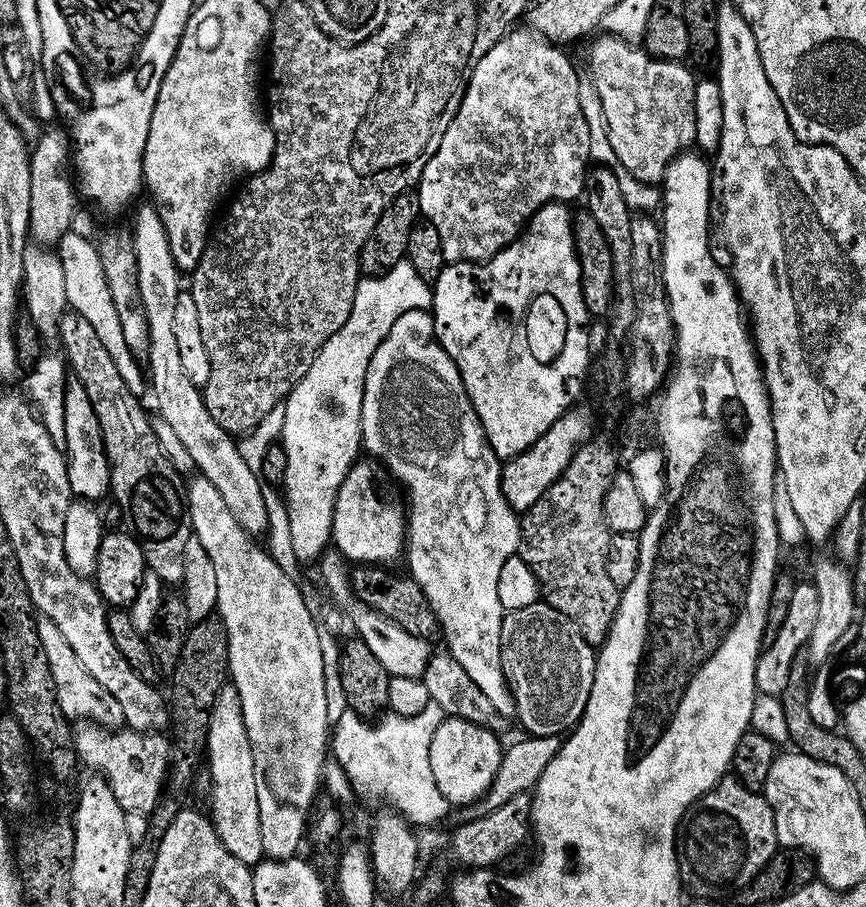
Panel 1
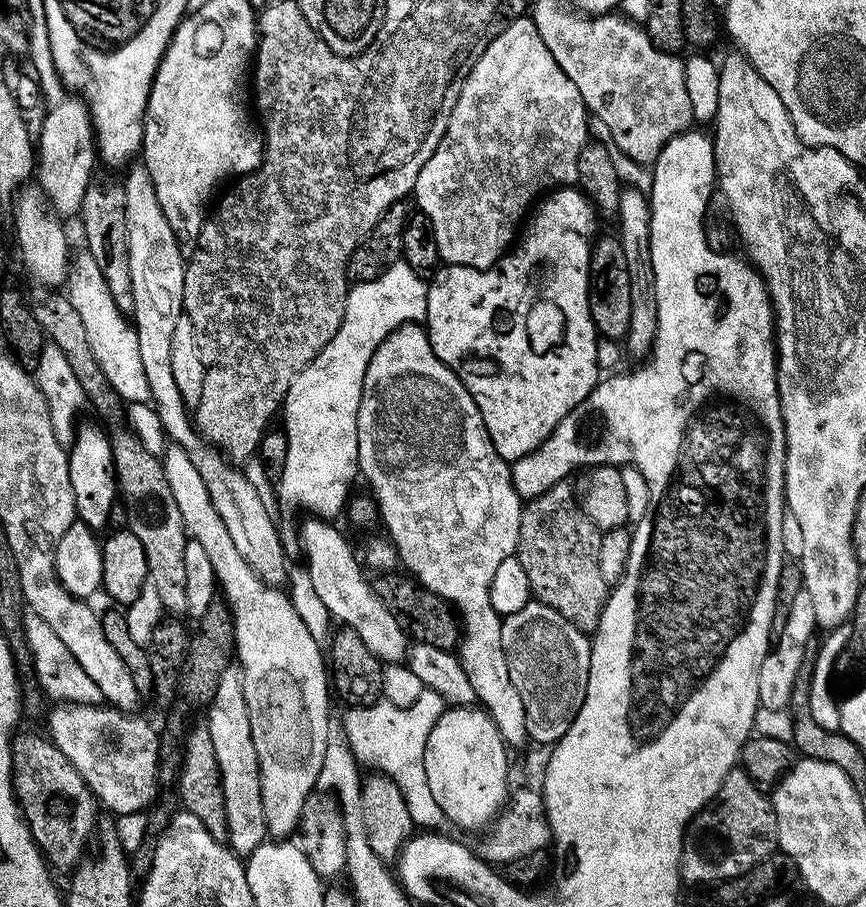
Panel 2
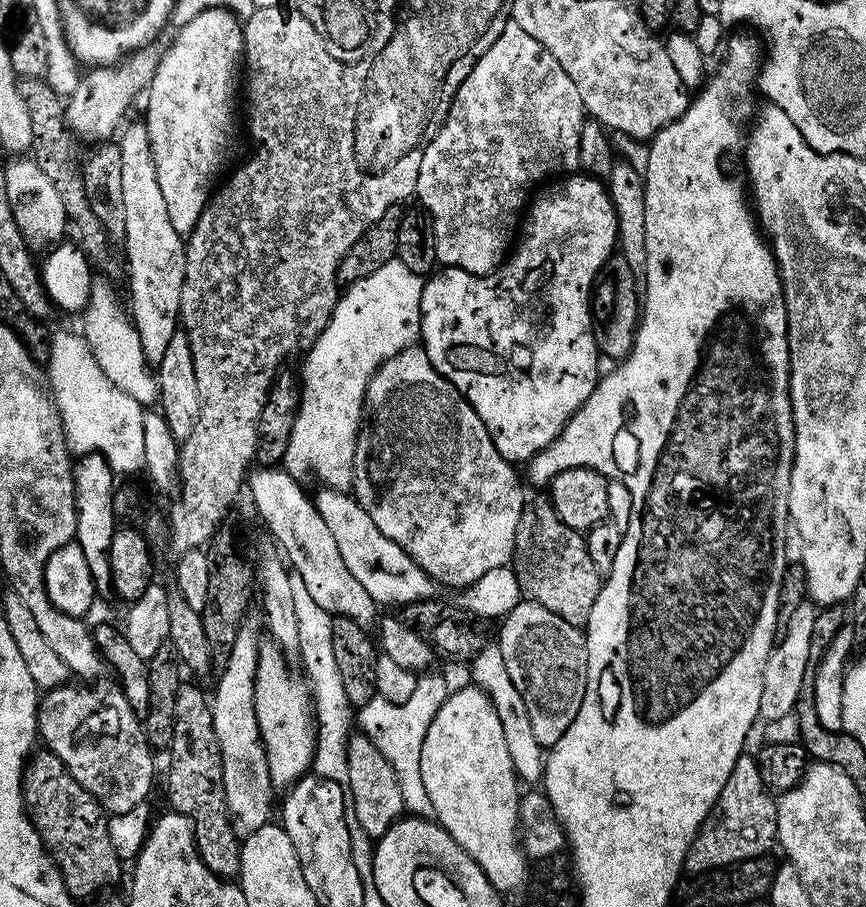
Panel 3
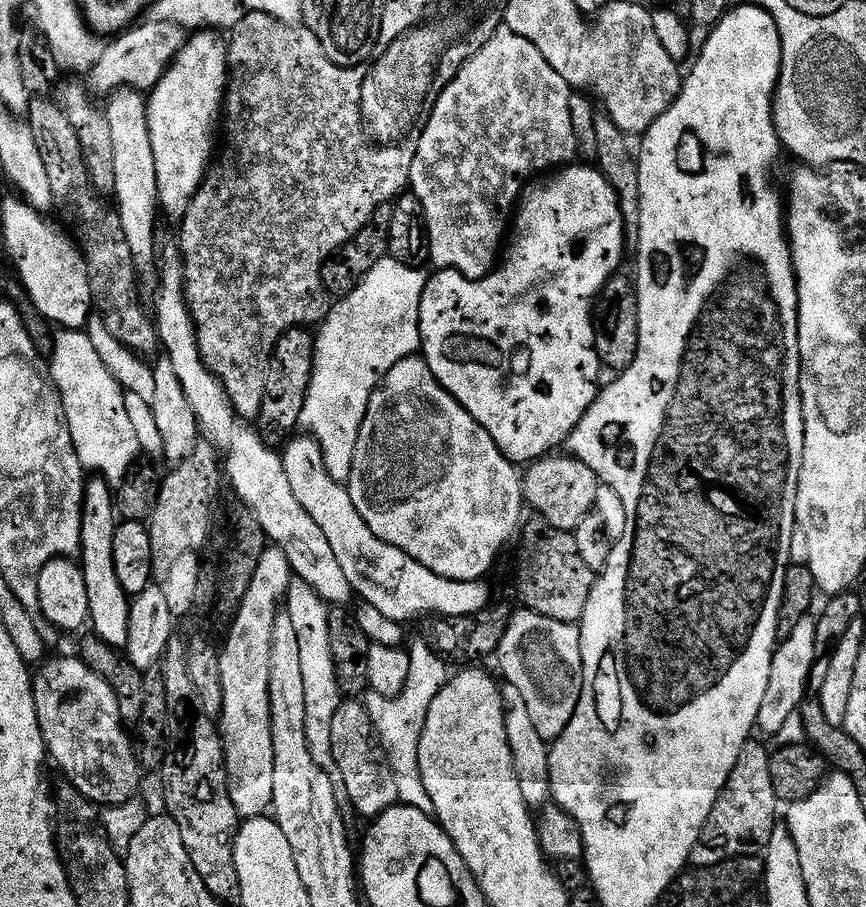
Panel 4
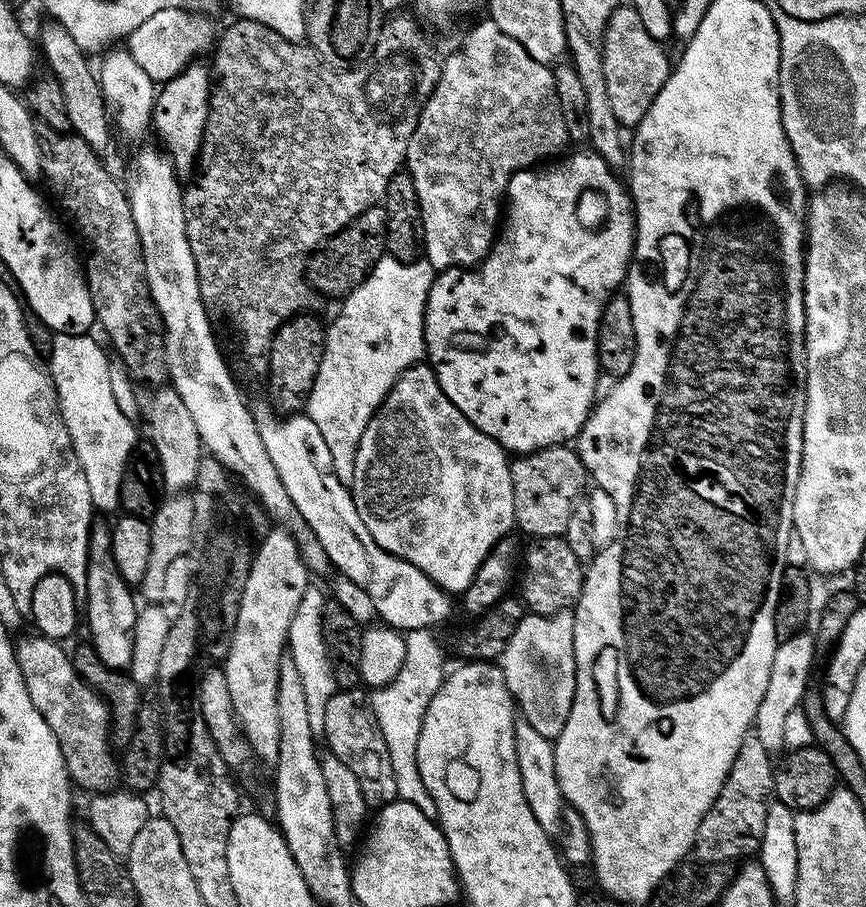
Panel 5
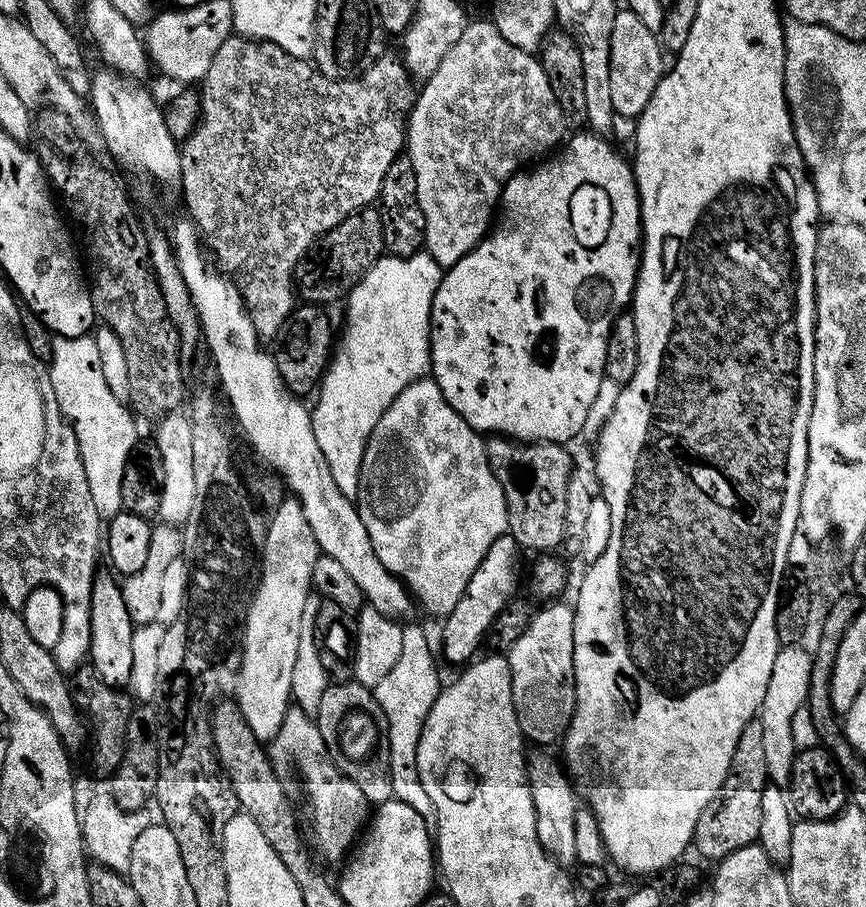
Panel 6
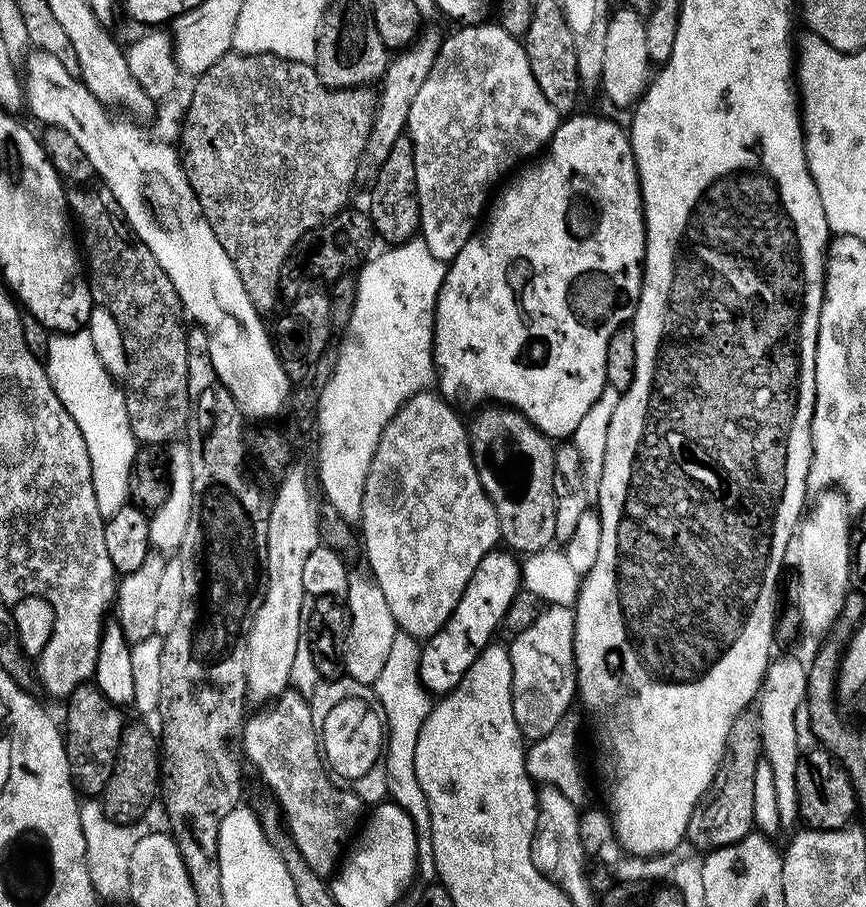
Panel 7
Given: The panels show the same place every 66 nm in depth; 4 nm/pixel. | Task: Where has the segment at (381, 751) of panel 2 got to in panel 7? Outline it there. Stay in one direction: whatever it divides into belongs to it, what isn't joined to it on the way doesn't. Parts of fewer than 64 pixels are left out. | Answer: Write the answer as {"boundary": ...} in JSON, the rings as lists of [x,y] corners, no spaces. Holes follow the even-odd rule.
{"boundary":[[[397,631],[393,644],[390,645],[390,658],[386,658],[386,666],[382,666],[382,674],[378,674],[376,697],[384,711],[386,725],[386,786],[391,803],[397,804],[410,818],[416,827],[416,855],[418,857],[418,876],[424,882],[437,879],[436,863],[432,853],[432,831],[430,830],[430,810],[426,802],[426,794],[422,794],[422,786],[418,786],[418,774],[414,770],[414,750],[418,746],[418,734],[422,730],[422,722],[432,713],[433,697],[419,680],[419,660],[421,641],[415,636]]]}

